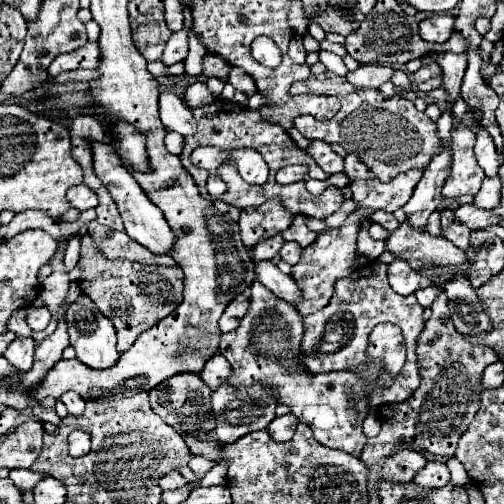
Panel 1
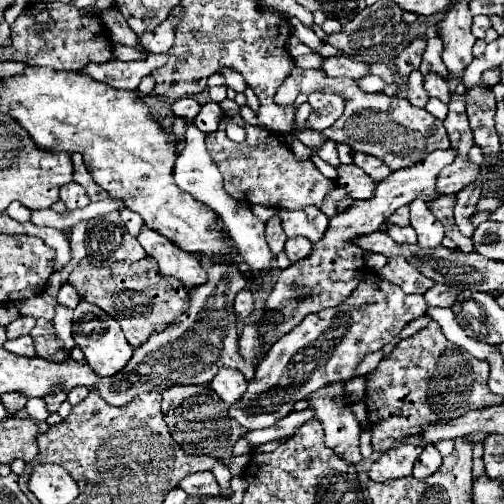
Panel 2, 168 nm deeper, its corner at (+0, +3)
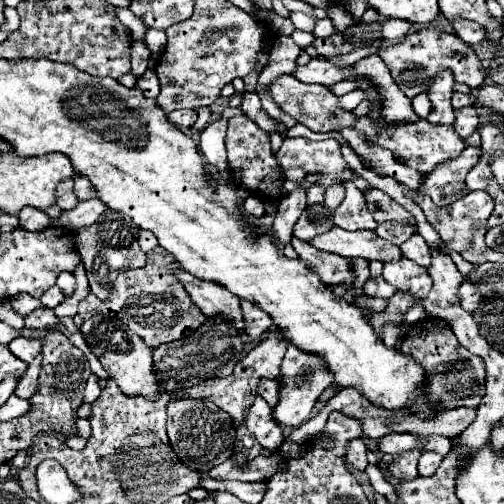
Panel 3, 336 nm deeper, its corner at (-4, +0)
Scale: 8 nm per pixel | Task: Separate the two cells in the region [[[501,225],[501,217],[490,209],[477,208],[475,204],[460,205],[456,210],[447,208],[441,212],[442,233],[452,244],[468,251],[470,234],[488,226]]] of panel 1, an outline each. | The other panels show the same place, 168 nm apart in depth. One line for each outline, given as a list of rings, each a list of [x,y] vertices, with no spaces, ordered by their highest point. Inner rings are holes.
[[[475,204],[460,205],[455,210],[457,220],[468,226],[470,231],[482,230],[488,226],[501,225],[501,217],[490,209],[477,208]]]
[[[447,208],[441,212],[442,233],[452,244],[468,251],[471,231],[468,226],[457,220],[455,210]]]

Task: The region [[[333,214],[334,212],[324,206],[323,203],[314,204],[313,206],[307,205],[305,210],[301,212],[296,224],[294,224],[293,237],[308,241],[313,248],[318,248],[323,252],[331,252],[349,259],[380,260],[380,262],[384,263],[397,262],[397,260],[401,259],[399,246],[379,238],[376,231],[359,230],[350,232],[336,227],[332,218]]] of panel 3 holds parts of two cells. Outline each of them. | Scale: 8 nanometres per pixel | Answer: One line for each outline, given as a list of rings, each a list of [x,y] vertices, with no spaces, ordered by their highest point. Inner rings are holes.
[[[323,203],[313,206],[307,205],[294,224],[293,237],[308,241],[330,230],[335,225],[332,218],[333,214],[334,212]]]
[[[334,225],[330,230],[308,240],[308,243],[323,252],[349,259],[380,260],[384,263],[401,259],[399,246],[379,238],[376,231],[371,230],[350,232]]]

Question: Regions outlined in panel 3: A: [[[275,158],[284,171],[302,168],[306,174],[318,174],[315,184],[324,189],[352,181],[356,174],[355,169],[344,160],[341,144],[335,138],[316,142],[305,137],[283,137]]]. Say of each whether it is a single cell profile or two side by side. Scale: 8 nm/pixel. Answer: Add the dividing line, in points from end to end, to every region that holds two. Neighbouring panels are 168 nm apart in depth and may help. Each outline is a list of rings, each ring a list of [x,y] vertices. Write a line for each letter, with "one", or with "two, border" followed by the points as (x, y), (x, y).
A: one

